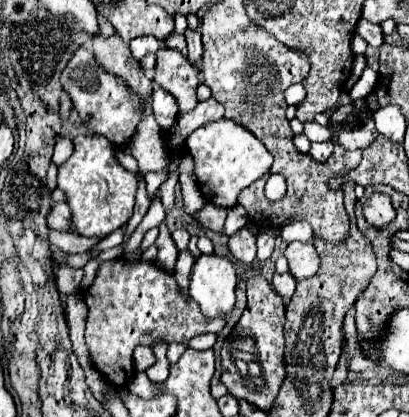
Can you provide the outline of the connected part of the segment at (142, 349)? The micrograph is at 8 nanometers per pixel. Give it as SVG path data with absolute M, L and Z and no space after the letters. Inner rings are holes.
M137 346L133 353L133 360L136 372L145 372L156 362L153 350L149 346Z

